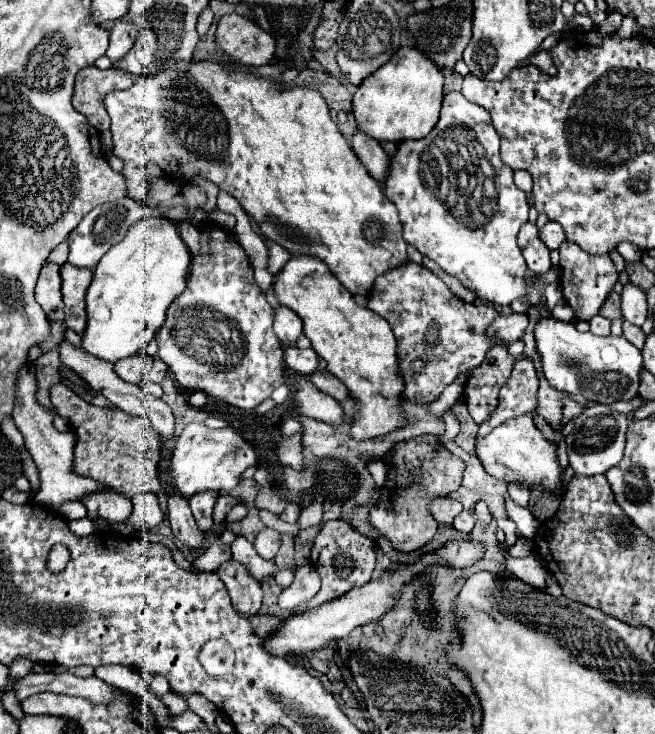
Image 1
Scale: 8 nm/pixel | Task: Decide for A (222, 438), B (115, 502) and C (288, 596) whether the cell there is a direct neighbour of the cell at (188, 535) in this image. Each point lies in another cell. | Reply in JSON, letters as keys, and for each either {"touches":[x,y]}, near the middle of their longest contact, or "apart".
{"A":{"touches":[179,495]},"B":"apart","C":"apart"}

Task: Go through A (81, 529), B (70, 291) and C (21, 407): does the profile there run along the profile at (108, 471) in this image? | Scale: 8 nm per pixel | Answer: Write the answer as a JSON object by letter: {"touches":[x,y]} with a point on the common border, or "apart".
{"A":"apart","B":"apart","C":{"touches":[72,464]}}

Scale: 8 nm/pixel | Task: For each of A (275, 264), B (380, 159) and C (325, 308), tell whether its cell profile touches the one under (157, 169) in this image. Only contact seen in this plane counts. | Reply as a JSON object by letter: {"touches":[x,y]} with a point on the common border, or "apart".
{"A":{"touches":[278,246]},"B":{"touches":[363,164]},"C":{"touches":[328,269]}}

